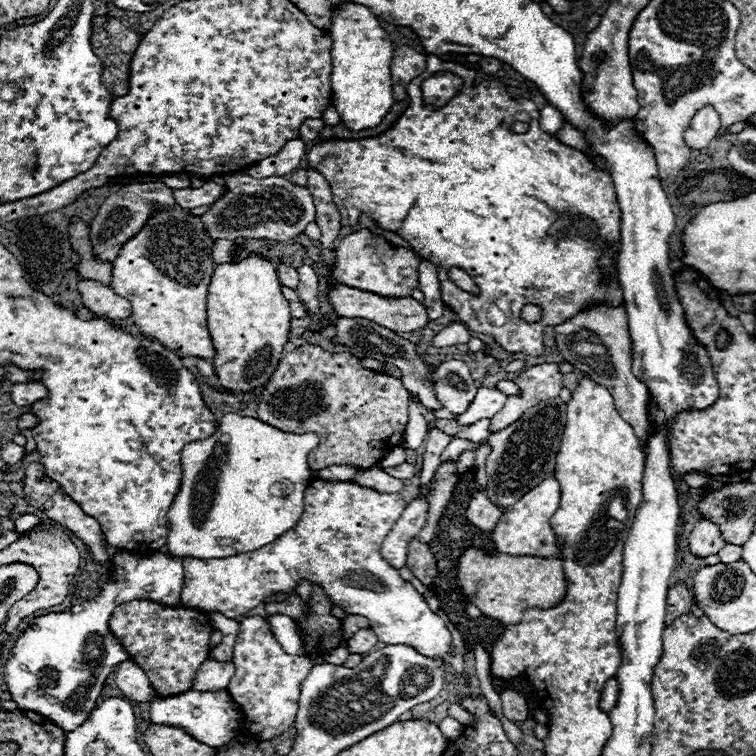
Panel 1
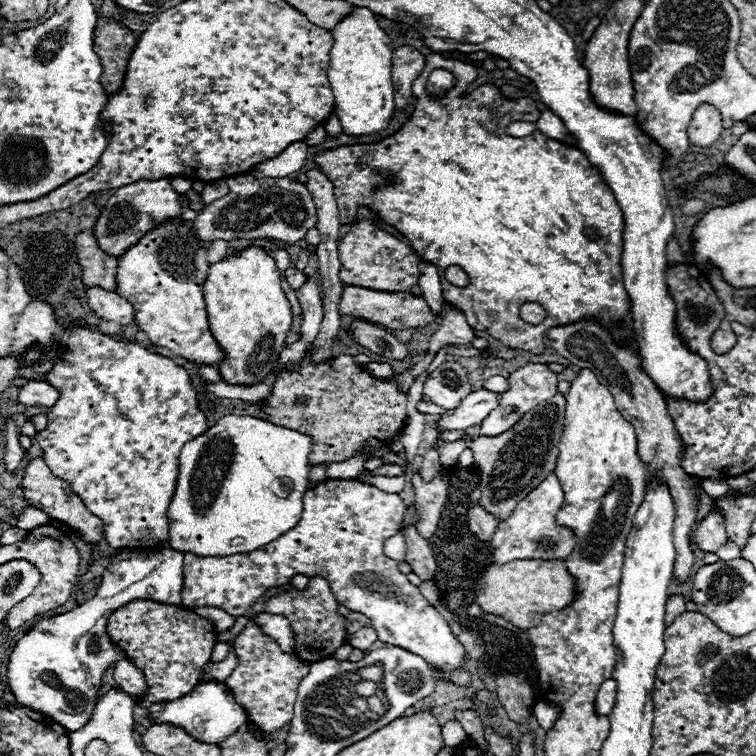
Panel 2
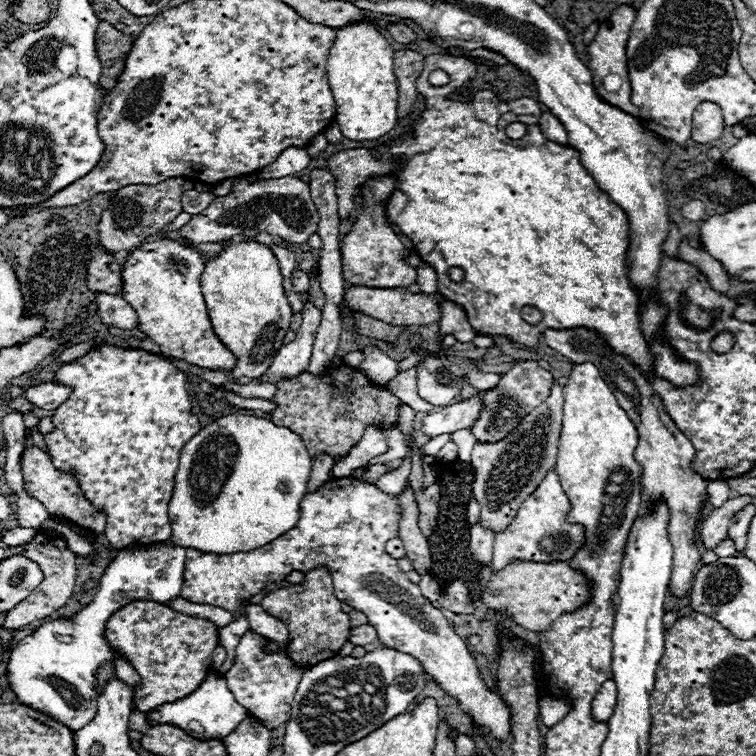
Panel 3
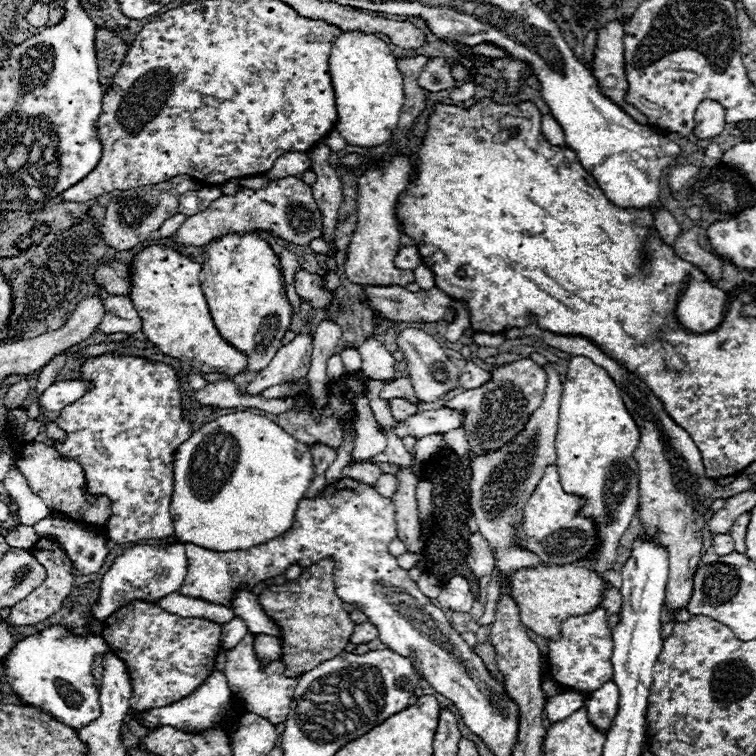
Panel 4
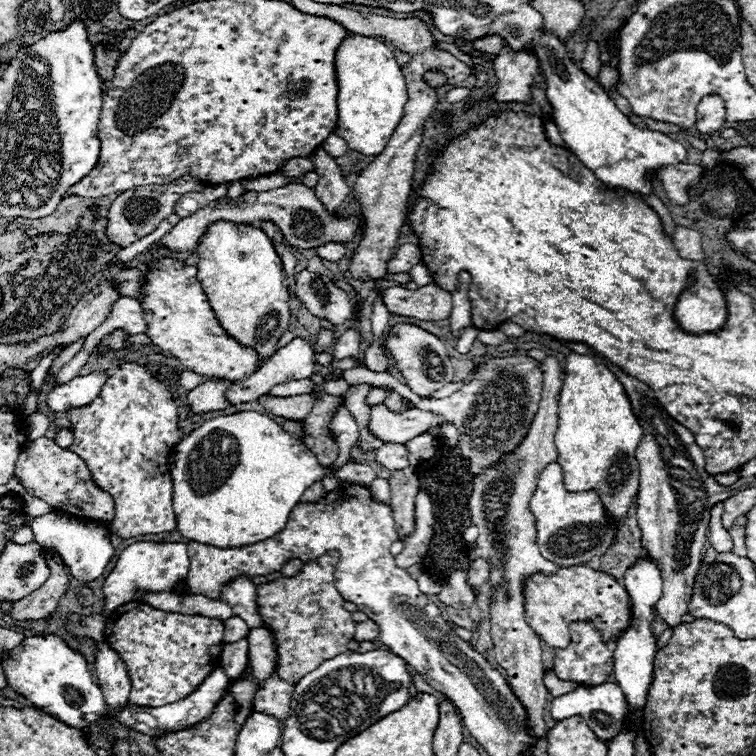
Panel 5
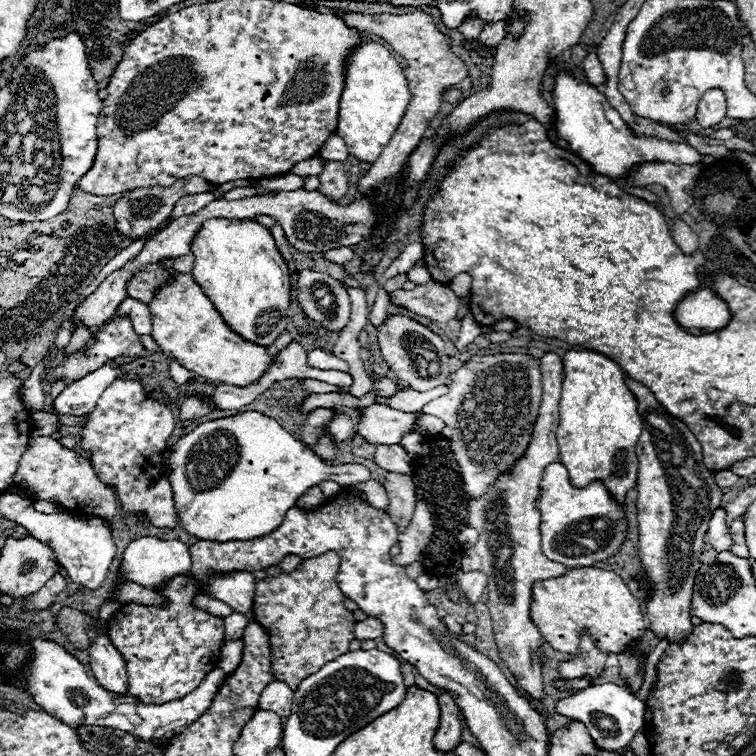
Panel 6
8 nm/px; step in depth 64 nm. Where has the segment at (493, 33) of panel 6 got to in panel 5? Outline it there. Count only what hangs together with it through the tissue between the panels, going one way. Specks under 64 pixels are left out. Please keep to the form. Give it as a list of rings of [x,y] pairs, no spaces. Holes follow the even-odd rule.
[[[498,34],[484,36],[484,38],[474,40],[474,48],[480,50],[480,52],[488,52],[488,54],[496,54],[496,52],[500,52],[502,46],[504,46],[504,40],[502,40]]]

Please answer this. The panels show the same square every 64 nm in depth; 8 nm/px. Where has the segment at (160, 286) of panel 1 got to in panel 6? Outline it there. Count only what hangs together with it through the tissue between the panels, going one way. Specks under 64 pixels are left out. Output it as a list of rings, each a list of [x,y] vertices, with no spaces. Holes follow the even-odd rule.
[[[176,274],[156,294],[152,304],[152,338],[168,358],[176,358],[184,368],[210,382],[224,382],[232,386],[248,386],[256,382],[268,366],[276,360],[268,348],[244,340],[218,314],[208,296],[200,290],[190,274]]]

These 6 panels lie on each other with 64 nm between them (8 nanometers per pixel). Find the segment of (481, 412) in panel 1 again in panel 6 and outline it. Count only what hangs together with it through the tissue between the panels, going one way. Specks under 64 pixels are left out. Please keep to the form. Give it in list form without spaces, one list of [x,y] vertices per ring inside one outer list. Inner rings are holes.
[[[380,404],[366,406],[358,422],[358,434],[368,444],[398,444],[400,436],[412,432],[416,414],[406,414]]]

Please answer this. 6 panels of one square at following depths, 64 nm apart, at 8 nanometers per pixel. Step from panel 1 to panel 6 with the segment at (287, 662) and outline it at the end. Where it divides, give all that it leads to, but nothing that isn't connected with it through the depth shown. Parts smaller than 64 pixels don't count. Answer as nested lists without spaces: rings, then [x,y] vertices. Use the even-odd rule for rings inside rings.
[[[224,640],[224,646],[220,650],[220,662],[218,662],[218,666],[226,674],[234,672],[236,666],[240,664],[240,660],[242,660],[242,648],[244,648],[242,640],[240,642],[228,642],[228,640]],[[274,680],[264,688],[264,694],[260,694],[260,708],[272,710],[282,718],[286,718],[290,716],[290,710],[292,710],[292,696],[294,692],[284,682]]]

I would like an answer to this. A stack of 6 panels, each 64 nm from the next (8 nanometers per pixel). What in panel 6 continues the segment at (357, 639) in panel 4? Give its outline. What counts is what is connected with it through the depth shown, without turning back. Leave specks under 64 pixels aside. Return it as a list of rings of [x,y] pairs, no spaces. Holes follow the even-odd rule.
[[[368,616],[366,620],[356,622],[354,636],[358,640],[376,640],[376,638],[382,638],[382,634],[384,634],[384,626],[382,626],[382,622],[378,618]]]

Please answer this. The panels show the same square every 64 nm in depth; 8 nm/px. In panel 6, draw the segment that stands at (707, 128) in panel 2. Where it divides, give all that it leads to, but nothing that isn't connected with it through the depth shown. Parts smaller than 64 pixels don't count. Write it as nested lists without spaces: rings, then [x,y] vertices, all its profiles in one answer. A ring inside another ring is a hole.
[[[712,88],[708,90],[698,106],[698,124],[702,128],[710,128],[720,124],[720,120],[726,116],[726,96],[720,88]]]

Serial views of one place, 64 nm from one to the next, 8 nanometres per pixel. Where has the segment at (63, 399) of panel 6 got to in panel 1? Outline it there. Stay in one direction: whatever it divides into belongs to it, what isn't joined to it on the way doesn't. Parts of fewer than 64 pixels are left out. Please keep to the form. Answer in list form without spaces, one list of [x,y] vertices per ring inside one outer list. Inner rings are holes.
[[[28,382],[28,384],[16,384],[10,394],[18,406],[32,406],[36,400],[46,398],[48,390],[40,382]]]

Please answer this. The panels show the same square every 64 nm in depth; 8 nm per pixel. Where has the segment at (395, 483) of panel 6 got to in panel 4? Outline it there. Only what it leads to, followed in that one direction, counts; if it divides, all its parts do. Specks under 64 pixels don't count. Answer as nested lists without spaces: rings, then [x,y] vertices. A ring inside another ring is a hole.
[[[404,468],[398,472],[398,488],[392,496],[392,504],[396,510],[398,540],[402,540],[406,544],[406,548],[412,552],[422,548],[418,504],[416,504],[416,486],[418,486],[418,478],[414,476],[412,468]]]

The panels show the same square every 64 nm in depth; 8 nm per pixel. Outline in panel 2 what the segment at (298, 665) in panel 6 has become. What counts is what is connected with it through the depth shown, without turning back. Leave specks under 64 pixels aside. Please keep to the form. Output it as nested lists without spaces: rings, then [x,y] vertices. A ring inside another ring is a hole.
[[[324,576],[310,578],[306,590],[290,588],[264,602],[264,612],[284,616],[294,630],[294,656],[306,662],[320,662],[346,642],[346,618],[338,614],[338,602]]]

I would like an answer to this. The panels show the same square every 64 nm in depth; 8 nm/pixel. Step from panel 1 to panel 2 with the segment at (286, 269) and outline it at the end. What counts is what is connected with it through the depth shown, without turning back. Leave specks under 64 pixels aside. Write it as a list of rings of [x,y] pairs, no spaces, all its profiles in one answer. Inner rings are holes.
[[[288,268],[288,270],[286,270],[286,278],[288,278],[288,282],[290,282],[290,286],[292,286],[294,290],[298,290],[298,288],[306,282],[304,272],[302,272],[302,270],[296,270],[296,268]]]

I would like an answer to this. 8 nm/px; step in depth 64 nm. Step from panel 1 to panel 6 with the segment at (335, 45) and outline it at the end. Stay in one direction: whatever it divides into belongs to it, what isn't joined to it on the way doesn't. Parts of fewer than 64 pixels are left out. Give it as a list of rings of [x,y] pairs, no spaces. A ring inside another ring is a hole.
[[[376,42],[360,44],[348,58],[346,88],[340,98],[340,118],[336,128],[336,134],[344,138],[350,156],[372,166],[382,154],[382,148],[396,134],[400,120],[406,114],[408,102],[408,82],[392,54]]]

